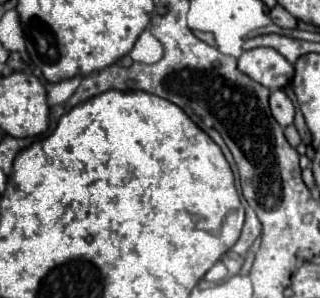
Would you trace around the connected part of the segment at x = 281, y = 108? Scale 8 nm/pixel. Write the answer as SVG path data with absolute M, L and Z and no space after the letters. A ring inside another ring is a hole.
M275 90L275 92L271 92L269 104L271 104L273 118L275 118L283 128L289 126L289 124L293 124L295 108L293 108L293 102L289 100L289 96L287 96L283 90Z

